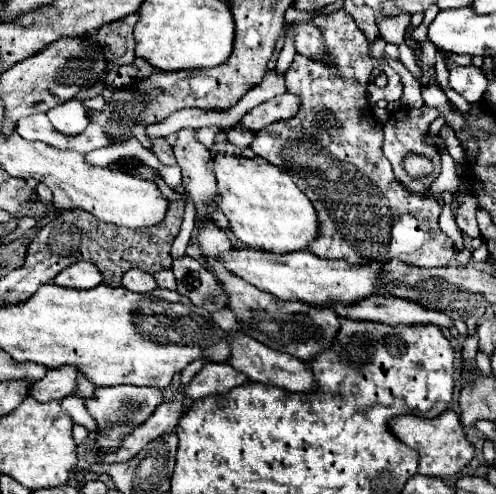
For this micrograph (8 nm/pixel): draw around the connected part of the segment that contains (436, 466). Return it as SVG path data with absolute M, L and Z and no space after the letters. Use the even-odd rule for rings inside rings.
M454 410L442 412L436 420L424 420L418 416L396 416L388 422L388 426L392 426L392 434L398 440L418 450L420 454L418 474L422 476L438 476L438 478L454 476L474 458L474 446L466 440L464 428Z

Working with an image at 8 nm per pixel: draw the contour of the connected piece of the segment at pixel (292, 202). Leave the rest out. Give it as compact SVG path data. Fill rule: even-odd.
M214 154L212 172L218 184L216 206L228 218L234 236L248 248L288 254L308 248L308 244L316 238L318 220L312 202L286 172L268 160L260 156L240 158L230 154Z

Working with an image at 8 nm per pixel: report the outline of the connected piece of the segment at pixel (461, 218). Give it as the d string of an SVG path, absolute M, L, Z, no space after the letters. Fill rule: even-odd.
M474 194L460 198L456 224L470 238L480 238L480 230L478 230L478 224L476 224L476 210L478 210L478 198Z

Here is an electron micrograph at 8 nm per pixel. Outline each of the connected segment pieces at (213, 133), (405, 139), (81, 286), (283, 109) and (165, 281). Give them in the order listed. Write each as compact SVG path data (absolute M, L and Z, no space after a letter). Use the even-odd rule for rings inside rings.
M217 126L195 129L196 137L207 148L214 143L215 137L220 133L223 133L226 136L226 130L218 128Z
M422 106L422 108L400 108L400 110L392 112L390 120L382 125L384 132L382 151L385 157L390 160L390 164L392 165L397 180L411 192L420 194L426 192L428 186L432 184L432 180L438 176L440 154L438 154L436 148L428 148L428 146L424 144L424 132L428 132L430 124L432 124L438 116L440 116L440 112L436 112L436 108L428 108L428 106ZM411 153L426 155L426 158L430 158L432 164L434 164L434 172L432 172L430 176L426 176L426 178L418 178L414 180L408 177L403 164L404 158Z
M78 262L72 264L70 268L62 270L54 282L62 288L74 288L74 290L90 290L96 288L98 284L102 284L102 276L100 270L90 264L90 262Z
M280 94L280 96L274 96L272 100L252 108L252 112L248 112L244 118L242 118L242 126L258 132L278 120L288 120L290 116L294 116L300 108L300 98L296 94Z
M161 270L153 276L159 287L169 290L177 289L176 279L174 279L174 274L171 270Z

